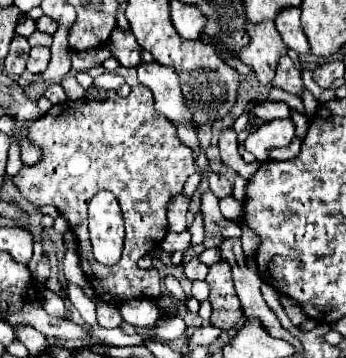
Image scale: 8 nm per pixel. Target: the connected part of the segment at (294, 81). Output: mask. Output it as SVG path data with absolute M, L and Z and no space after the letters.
M282 56L278 60L278 68L276 68L276 76L272 80L272 86L278 86L290 94L300 96L304 84L302 84L300 72L294 68L294 62L290 60L290 56Z

